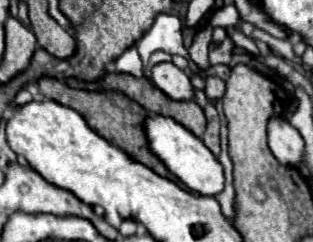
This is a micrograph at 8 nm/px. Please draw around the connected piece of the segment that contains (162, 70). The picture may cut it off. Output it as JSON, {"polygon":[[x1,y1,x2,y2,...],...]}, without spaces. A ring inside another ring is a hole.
{"polygon":[[160,62,152,66,152,82,168,94,172,100,192,100,192,84,190,78,172,62]]}

